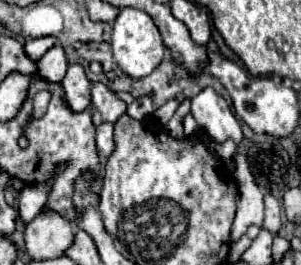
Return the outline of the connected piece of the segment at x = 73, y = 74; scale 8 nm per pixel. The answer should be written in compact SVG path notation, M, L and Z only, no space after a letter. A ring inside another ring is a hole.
M74 63L68 67L66 77L62 79L62 87L64 87L64 101L70 105L72 111L80 113L84 109L88 109L90 105L90 79L84 73L84 67Z

